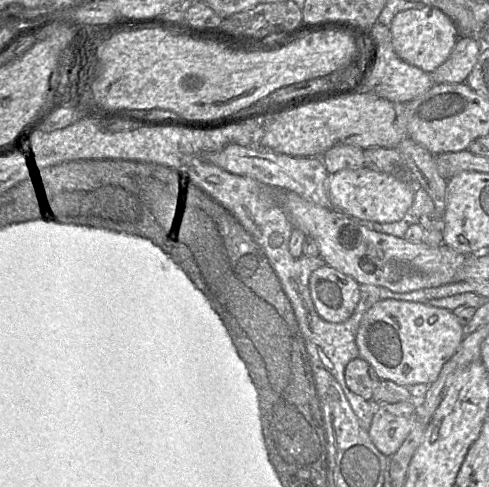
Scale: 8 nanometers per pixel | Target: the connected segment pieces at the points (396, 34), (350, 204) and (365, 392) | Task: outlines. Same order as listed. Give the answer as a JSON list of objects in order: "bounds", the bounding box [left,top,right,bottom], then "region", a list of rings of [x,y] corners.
[{"bounds":[389,6,460,73],"region":[[[433,6],[407,9],[397,13],[389,29],[396,54],[405,62],[427,73],[433,73],[449,58],[460,38],[455,23],[443,11]]]},{"bounds":[329,167,415,223],"region":[[[369,167],[342,169],[329,176],[331,206],[361,222],[393,223],[400,221],[414,201],[415,188],[395,177]]]},{"bounds":[345,358,378,401],"region":[[[363,358],[350,361],[345,368],[345,381],[348,388],[366,401],[372,401],[378,377],[372,366]]]}]

